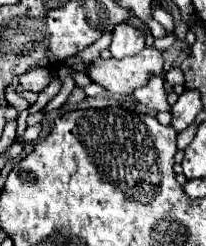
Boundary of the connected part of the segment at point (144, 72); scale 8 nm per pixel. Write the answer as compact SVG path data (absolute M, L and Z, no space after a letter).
M146 47L134 57L124 59L96 59L88 65L86 75L92 83L100 85L108 93L130 95L136 87L142 87L150 75L160 75L162 55L154 47Z

